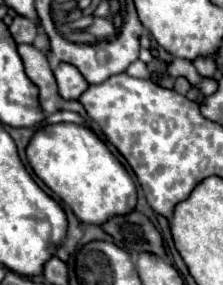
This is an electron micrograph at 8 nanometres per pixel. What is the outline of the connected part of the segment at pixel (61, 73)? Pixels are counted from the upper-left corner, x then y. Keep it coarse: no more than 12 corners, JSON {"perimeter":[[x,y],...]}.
{"perimeter":[[60,62],[54,70],[58,94],[78,100],[88,82],[72,64]]}

